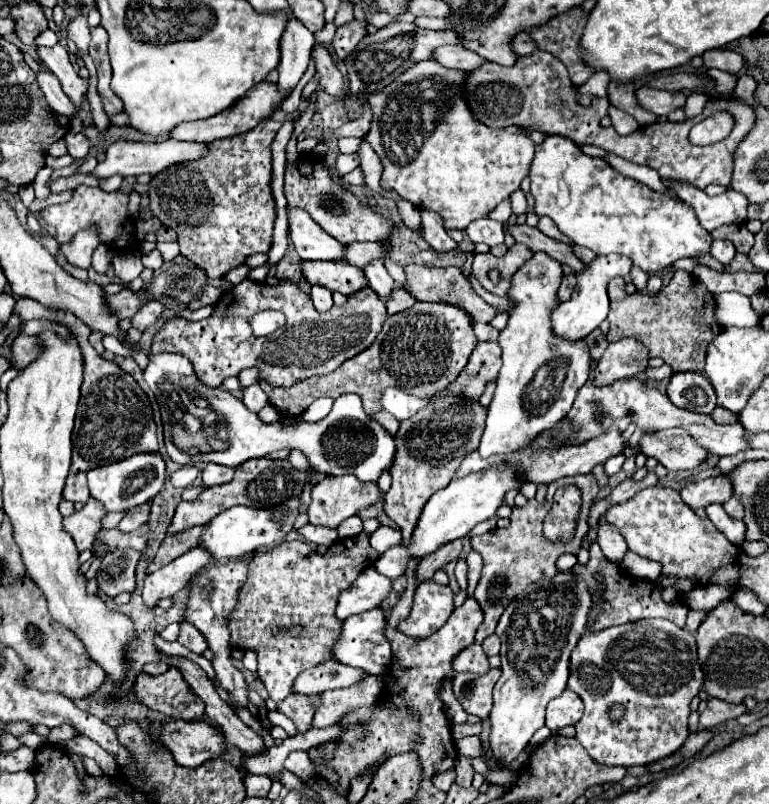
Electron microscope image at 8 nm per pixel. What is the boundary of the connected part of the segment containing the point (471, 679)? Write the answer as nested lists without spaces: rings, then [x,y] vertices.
[[[490,669],[484,675],[456,673],[454,695],[466,713],[488,719],[492,709],[492,689],[500,677],[500,669]]]

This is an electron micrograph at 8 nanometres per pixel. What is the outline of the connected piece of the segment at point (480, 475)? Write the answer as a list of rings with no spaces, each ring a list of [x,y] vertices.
[[[502,461],[498,465],[492,465],[492,467],[484,469],[484,471],[472,473],[472,475],[462,477],[462,479],[452,479],[450,485],[446,485],[440,491],[436,491],[428,499],[428,503],[426,503],[426,507],[424,507],[424,511],[420,515],[420,521],[418,521],[418,525],[414,529],[414,535],[412,535],[414,541],[410,543],[410,547],[404,547],[404,545],[390,547],[386,553],[380,555],[380,559],[374,563],[374,567],[382,575],[388,575],[390,579],[396,579],[396,577],[404,575],[410,557],[426,557],[428,553],[436,551],[440,545],[450,543],[452,539],[468,535],[478,523],[486,521],[490,517],[496,517],[496,511],[506,501],[506,493],[512,491],[512,489],[520,491],[524,483],[526,481],[522,479],[522,473],[510,461]]]

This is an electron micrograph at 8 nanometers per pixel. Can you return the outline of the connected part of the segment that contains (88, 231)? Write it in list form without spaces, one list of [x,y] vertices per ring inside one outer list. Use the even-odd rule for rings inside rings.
[[[86,227],[84,231],[78,231],[70,243],[60,245],[60,251],[72,265],[88,269],[92,263],[92,253],[98,245],[100,237],[96,235],[96,227]]]

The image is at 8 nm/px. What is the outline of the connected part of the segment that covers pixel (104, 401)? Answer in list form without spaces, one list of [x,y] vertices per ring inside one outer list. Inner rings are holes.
[[[20,297],[16,301],[14,311],[24,321],[33,319],[58,321],[72,329],[80,341],[80,347],[84,353],[84,383],[82,383],[82,395],[80,395],[78,413],[76,413],[76,425],[72,431],[72,469],[70,469],[72,473],[104,467],[108,463],[128,459],[130,455],[136,455],[136,453],[158,451],[156,423],[152,419],[152,407],[150,407],[148,395],[140,389],[140,385],[130,373],[122,371],[114,361],[106,361],[98,357],[98,353],[88,343],[88,337],[92,333],[88,325],[84,325],[69,311],[52,311],[28,297]]]

